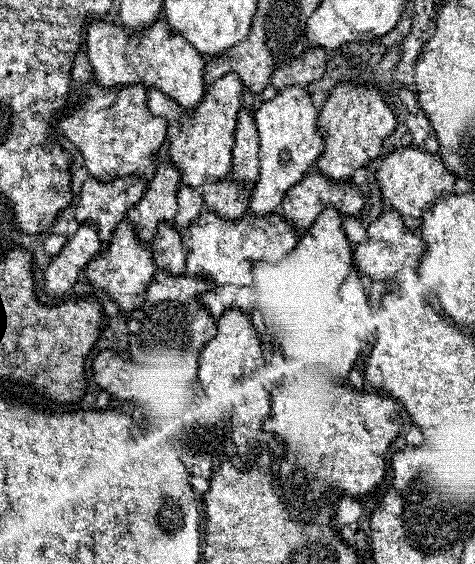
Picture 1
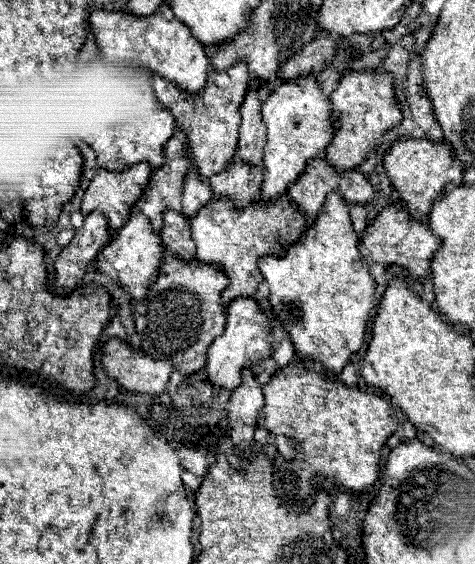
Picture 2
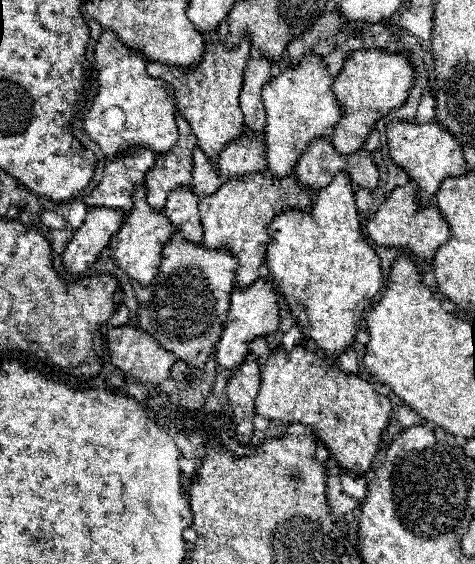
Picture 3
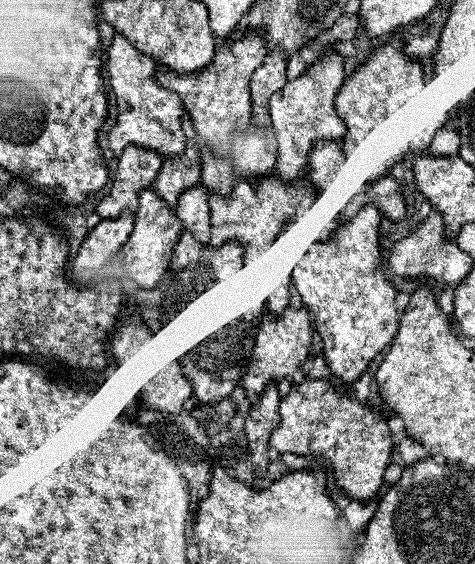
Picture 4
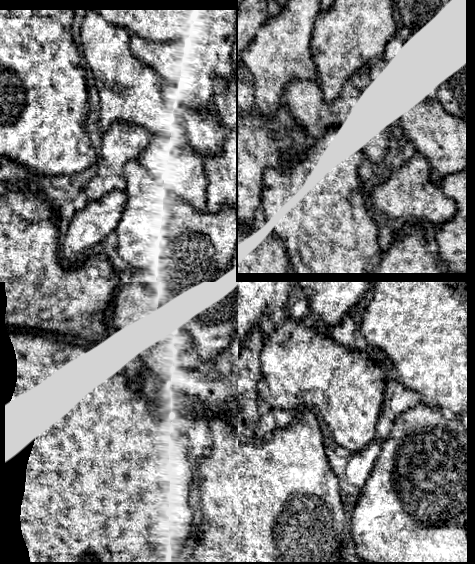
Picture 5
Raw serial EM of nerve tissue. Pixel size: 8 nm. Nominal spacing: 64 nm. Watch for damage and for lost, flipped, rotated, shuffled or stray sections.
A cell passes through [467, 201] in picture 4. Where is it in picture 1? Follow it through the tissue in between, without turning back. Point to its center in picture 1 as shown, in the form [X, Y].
[410, 179]

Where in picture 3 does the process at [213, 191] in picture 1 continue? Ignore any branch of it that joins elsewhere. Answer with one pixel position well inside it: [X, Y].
[246, 156]

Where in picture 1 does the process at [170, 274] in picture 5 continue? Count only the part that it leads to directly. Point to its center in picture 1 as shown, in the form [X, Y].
[167, 333]

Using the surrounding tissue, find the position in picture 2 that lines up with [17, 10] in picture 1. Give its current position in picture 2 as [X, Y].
[22, 6]

